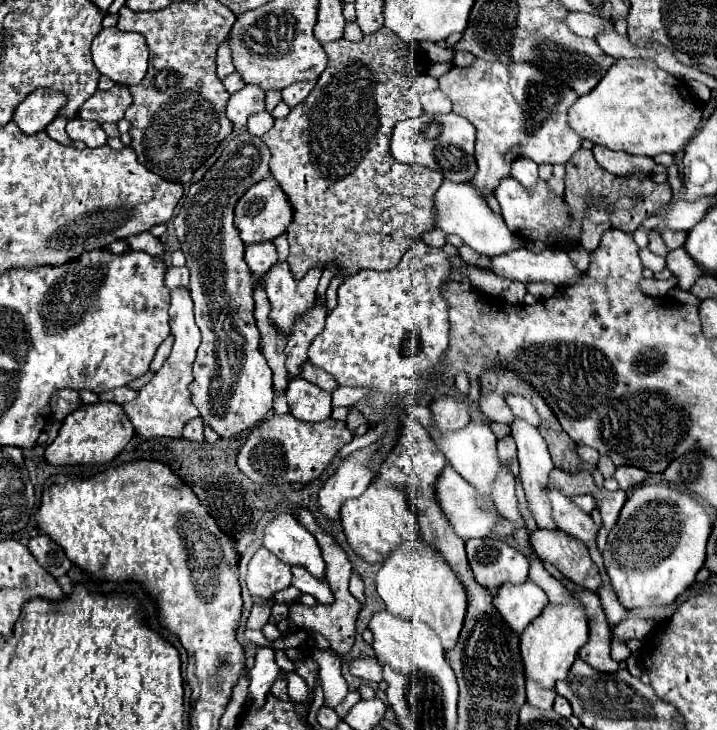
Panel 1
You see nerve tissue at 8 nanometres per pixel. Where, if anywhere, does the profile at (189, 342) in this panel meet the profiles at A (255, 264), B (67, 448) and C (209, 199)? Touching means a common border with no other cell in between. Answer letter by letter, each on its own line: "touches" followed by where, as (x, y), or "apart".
A: apart
B: touches (128, 419)
C: touches (195, 354)

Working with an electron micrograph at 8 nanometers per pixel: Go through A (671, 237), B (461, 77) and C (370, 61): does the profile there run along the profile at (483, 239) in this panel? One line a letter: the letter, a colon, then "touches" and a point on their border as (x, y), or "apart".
A: apart
B: touches (476, 188)
C: touches (432, 202)

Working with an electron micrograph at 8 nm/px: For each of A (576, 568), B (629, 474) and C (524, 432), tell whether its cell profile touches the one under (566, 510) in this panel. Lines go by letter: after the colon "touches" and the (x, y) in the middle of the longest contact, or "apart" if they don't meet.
A: touches (573, 537)
B: apart
C: touches (551, 507)

